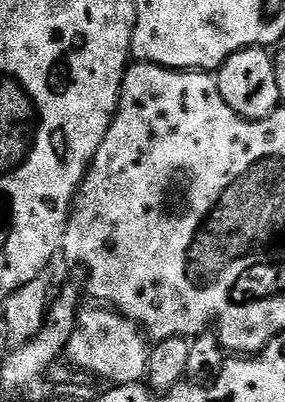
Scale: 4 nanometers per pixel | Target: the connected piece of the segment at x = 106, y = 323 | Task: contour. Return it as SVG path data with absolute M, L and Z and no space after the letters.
M85 308L80 311L67 358L70 358L79 369L106 378L109 384L140 383L146 377L149 365L151 346L146 335L137 323L120 313L109 308L97 309L101 310Z

